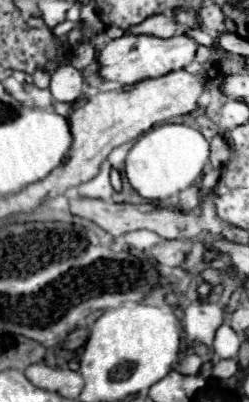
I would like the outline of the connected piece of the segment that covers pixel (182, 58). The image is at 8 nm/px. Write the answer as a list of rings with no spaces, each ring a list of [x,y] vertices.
[[[123,35],[119,39],[109,41],[109,45],[101,51],[97,63],[105,79],[119,81],[121,85],[133,85],[143,79],[153,79],[171,71],[185,69],[195,61],[197,47],[197,41],[189,35],[173,35],[169,39],[159,39],[151,35]]]

